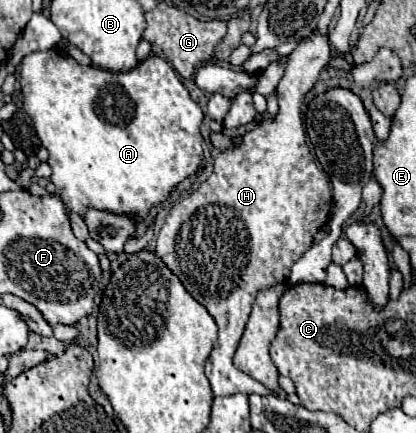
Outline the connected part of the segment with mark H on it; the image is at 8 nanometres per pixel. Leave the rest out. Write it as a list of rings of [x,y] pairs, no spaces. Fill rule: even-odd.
[[[309,34],[297,44],[297,48],[287,56],[285,74],[277,86],[279,112],[261,120],[253,130],[249,130],[241,144],[219,152],[213,162],[211,176],[171,208],[163,228],[157,234],[155,254],[173,270],[173,274],[179,276],[187,292],[207,308],[219,326],[219,338],[205,362],[205,374],[211,382],[213,396],[245,392],[247,386],[251,386],[251,392],[259,392],[263,396],[275,394],[271,388],[235,368],[233,354],[241,340],[257,290],[285,282],[295,260],[311,248],[315,234],[329,220],[331,184],[307,148],[305,126],[301,120],[301,100],[313,88],[321,68],[329,62],[329,58],[331,46],[327,34]]]

